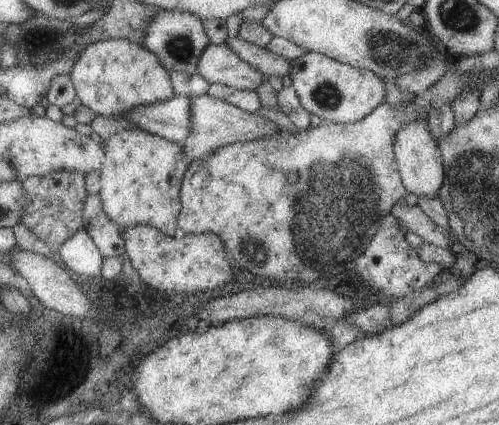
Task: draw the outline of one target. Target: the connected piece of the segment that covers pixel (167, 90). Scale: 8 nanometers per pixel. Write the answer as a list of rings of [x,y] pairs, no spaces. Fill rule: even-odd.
[[[127,38],[91,42],[83,48],[79,58],[75,58],[69,75],[76,90],[77,100],[65,106],[63,112],[75,114],[75,109],[82,103],[96,115],[123,117],[136,105],[163,102],[173,98],[175,92],[169,73],[153,52]]]

